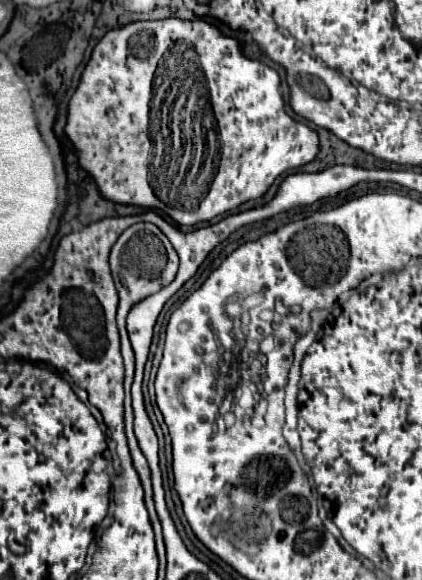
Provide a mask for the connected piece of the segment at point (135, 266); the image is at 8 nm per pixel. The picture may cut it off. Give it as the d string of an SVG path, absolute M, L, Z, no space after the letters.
M139 222L129 226L119 240L115 242L113 250L111 250L111 274L115 280L115 288L119 292L119 310L117 310L117 322L119 322L119 332L121 332L121 352L123 352L123 360L125 360L125 396L129 400L129 390L131 390L131 382L133 382L133 372L135 372L135 356L127 338L127 330L125 330L125 316L129 312L129 308L143 300L149 294L159 292L163 286L171 284L175 274L177 274L177 266L179 266L179 256L173 248L173 244L169 242L169 238L165 238L165 234L151 222Z

